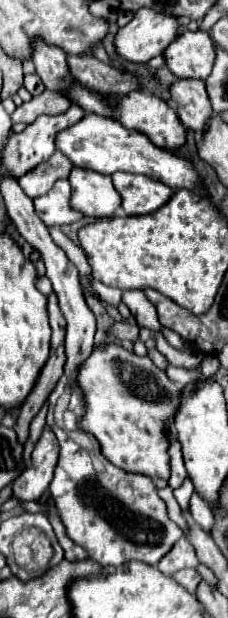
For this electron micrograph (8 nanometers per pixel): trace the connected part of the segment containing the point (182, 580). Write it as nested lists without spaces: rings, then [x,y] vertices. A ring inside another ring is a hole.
[[[180,570],[180,572],[176,572],[174,576],[172,576],[178,584],[182,584],[188,592],[196,592],[196,588],[198,588],[198,584],[202,582],[202,576],[196,572],[196,570]]]

